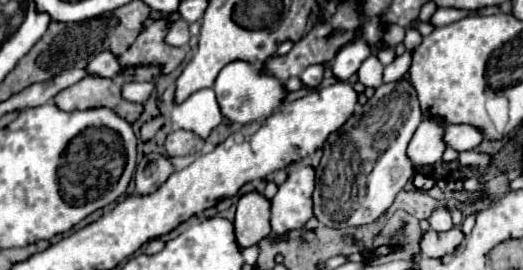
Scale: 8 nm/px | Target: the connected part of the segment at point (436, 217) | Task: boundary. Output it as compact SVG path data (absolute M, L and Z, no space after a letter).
M447 208L435 210L435 212L431 214L431 218L429 218L429 224L431 224L431 228L433 228L435 232L447 232L447 230L451 230L451 228L453 228L453 222L451 222L449 210L447 210Z

